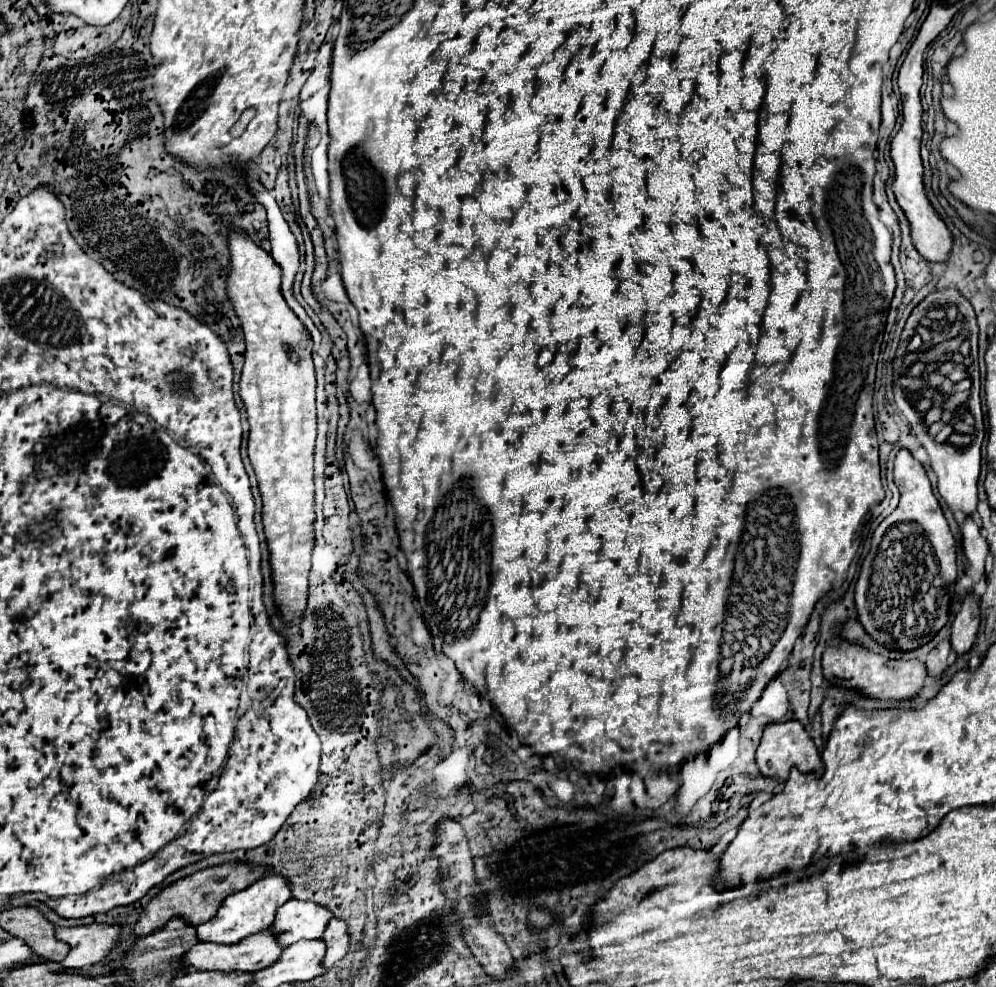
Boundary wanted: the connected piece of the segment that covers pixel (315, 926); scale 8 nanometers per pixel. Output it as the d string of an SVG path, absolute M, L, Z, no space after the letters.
M286 901L268 927L280 945L288 947L300 939L320 939L326 921L330 921L332 913L326 907L320 907L312 901Z

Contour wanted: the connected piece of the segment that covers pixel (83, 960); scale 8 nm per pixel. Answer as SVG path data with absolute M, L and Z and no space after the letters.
M86 925L86 927L58 927L56 939L70 947L64 969L84 969L106 957L116 945L120 927Z

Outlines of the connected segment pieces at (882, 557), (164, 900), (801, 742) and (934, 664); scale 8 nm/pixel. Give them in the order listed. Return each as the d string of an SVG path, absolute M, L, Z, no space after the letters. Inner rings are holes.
M900 449L894 459L894 483L900 491L900 505L874 531L854 597L864 631L888 651L908 653L930 643L928 639L934 639L948 623L958 565L956 541L932 493L930 479L906 449ZM924 635L926 641L918 641Z
M222 865L222 867L210 867L204 871L198 871L186 879L180 879L168 887L164 887L148 905L146 909L140 913L138 923L134 925L134 933L136 935L150 935L152 931L160 929L162 925L166 925L166 921L170 921L172 917L182 917L188 925L200 925L202 921L208 921L210 917L214 917L214 911L218 909L220 901L232 893L238 893L246 887L250 887L254 881L258 881L260 877L266 875L266 867L262 869L250 869L250 865Z
M786 721L786 723L772 723L764 729L760 747L756 751L756 763L760 767L760 773L764 777L772 777L776 781L786 781L790 775L790 769L796 767L800 773L816 773L818 777L824 771L824 763L820 759L820 753L814 745L814 741L808 737L808 731L798 721Z
M940 643L928 657L926 657L926 669L932 677L942 677L944 669L948 667L948 651L950 645L948 643Z

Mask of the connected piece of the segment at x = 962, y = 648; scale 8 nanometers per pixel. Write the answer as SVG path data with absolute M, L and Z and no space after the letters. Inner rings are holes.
M968 595L962 601L962 607L952 623L952 635L950 635L950 643L956 655L966 655L978 637L978 627L980 627L980 607L978 607L978 599Z

